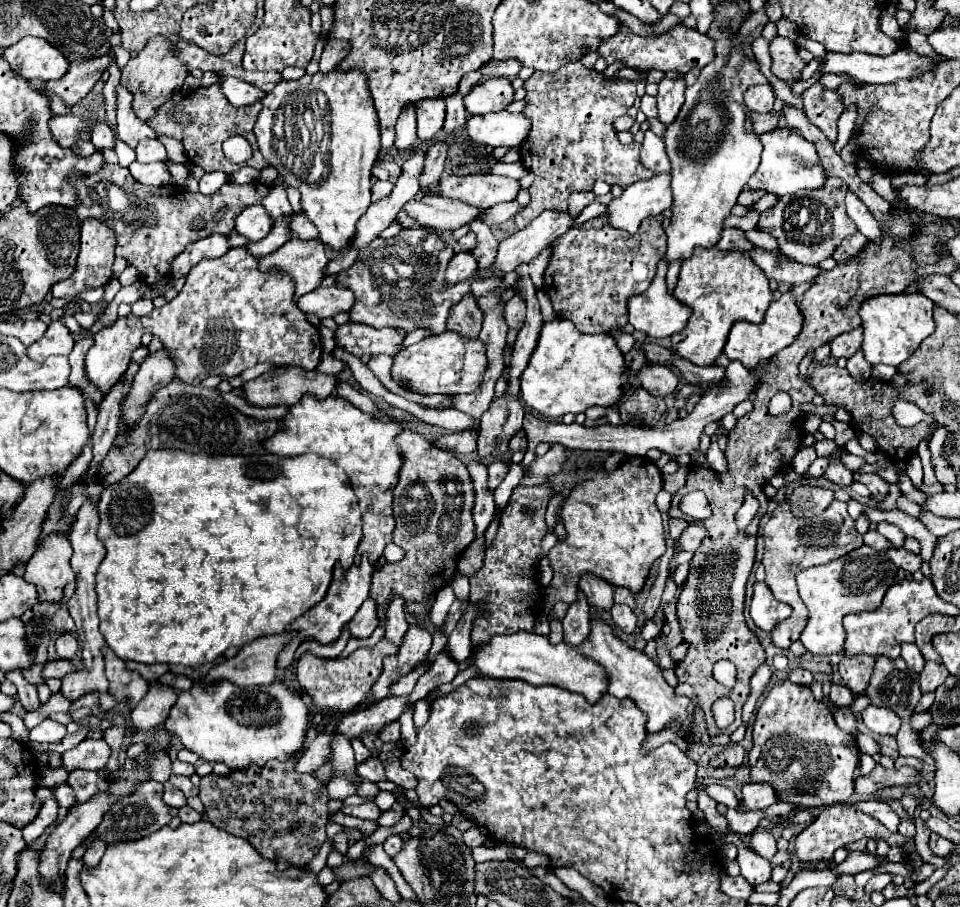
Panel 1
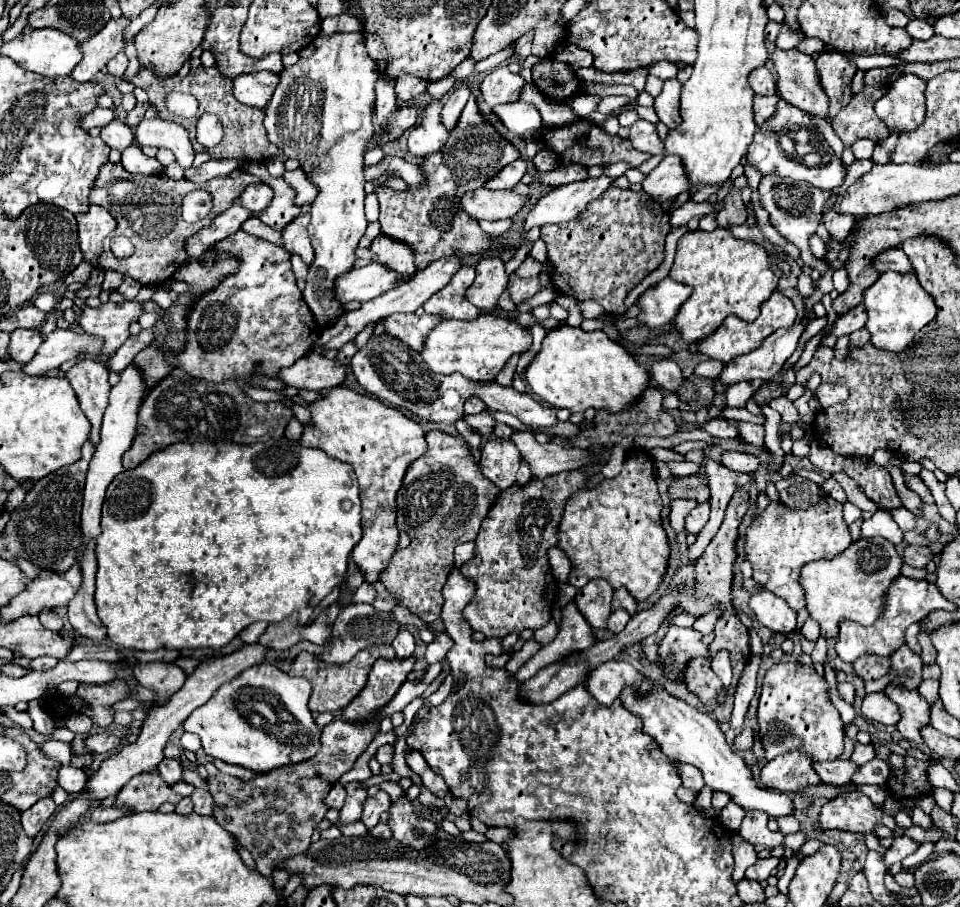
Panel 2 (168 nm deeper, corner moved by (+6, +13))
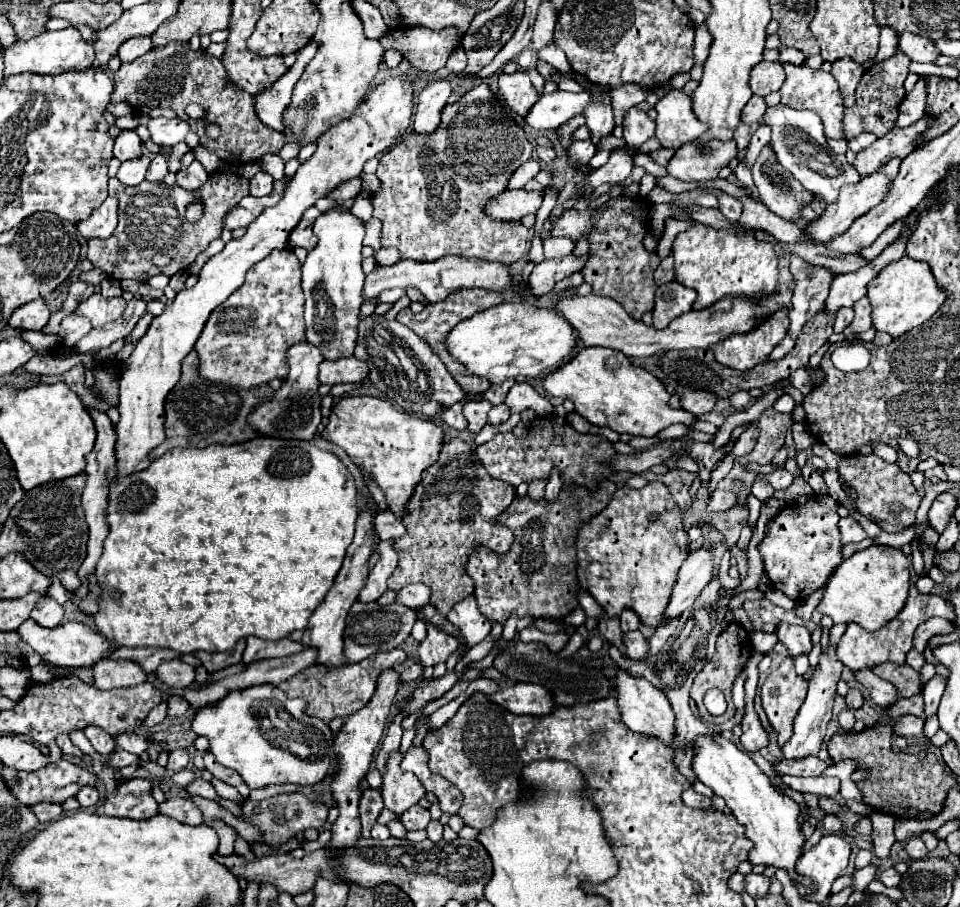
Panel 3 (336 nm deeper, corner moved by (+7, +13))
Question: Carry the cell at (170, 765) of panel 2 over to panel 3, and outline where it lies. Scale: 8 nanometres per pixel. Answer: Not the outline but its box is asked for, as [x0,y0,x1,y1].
[168,748,190,772]

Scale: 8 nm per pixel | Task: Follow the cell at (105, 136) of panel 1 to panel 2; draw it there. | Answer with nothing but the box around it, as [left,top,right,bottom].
[99,120,133,150]

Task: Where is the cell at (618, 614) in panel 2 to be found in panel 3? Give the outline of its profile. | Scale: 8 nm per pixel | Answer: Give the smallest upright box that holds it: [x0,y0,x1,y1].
[622,630,650,660]

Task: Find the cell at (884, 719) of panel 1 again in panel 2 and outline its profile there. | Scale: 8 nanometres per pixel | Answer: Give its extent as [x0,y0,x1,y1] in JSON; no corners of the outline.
[861,692,899,724]

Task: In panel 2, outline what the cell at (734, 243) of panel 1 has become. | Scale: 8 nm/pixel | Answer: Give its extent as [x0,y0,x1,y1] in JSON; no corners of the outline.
[717,190,747,228]

